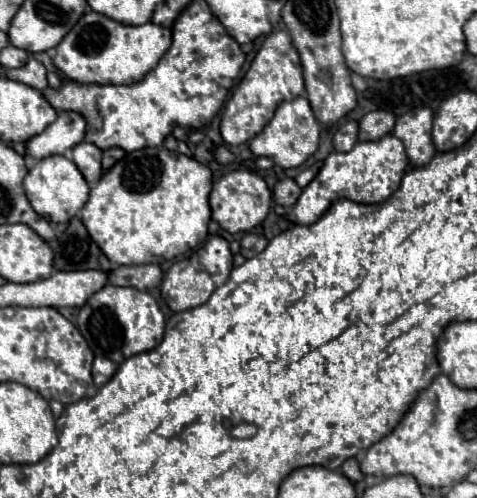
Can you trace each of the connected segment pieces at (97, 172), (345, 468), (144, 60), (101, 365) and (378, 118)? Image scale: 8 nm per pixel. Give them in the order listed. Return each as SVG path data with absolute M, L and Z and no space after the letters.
M81 142L73 148L73 162L81 170L87 182L97 182L101 178L101 150L95 144Z
M357 458L345 460L343 466L341 466L341 472L343 472L351 482L359 482L359 480L365 478L363 472L361 472L361 468L359 468L359 460L357 460Z
M89 10L57 46L55 66L75 82L91 84L133 84L139 82L171 46L171 30L153 22L127 26L99 12Z
M97 356L93 362L93 382L95 386L103 386L105 382L109 382L109 378L115 374L117 364L111 362L105 356Z
M385 110L369 112L359 120L359 140L367 142L383 138L393 130L393 126L395 126L395 116L391 112Z

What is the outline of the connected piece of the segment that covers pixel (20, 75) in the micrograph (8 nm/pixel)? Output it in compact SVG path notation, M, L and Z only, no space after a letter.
M29 58L29 62L21 68L11 68L5 72L7 78L13 78L15 82L25 82L27 86L37 86L37 90L47 88L47 78L45 78L45 66L37 62L35 58Z

